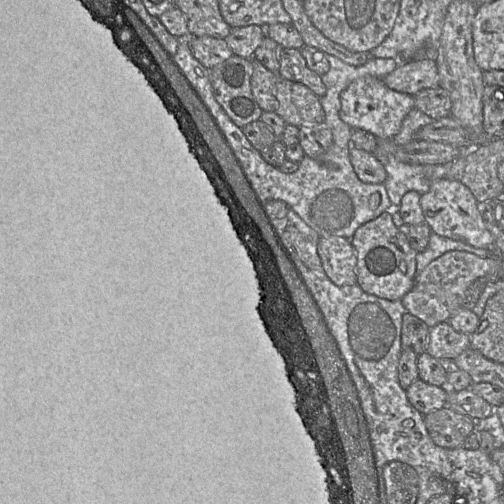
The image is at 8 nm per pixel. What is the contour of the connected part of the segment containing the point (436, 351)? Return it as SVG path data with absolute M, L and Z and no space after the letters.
M448 321L430 328L426 349L426 353L430 356L438 360L454 360L468 348L470 348L470 335L455 331Z

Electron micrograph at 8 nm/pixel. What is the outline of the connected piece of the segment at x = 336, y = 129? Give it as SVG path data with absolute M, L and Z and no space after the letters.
M189 38L179 39L178 49L175 53L176 62L199 91L217 119L236 156L239 158L246 177L248 177L252 188L262 203L269 200L281 200L288 204L321 237L340 236L347 239L351 239L361 225L386 212L391 205L391 201L384 183L362 182L351 164L352 128L340 118L340 95L351 82L365 75L384 78L399 65L400 61L398 59L370 57L365 64L353 66L331 54L325 54L330 68L327 73L321 76L326 87L326 93L320 97L320 103L325 112L324 123L333 135L333 145L326 153L316 159L305 155L295 172L284 173L278 167L272 166L263 159L261 152L253 147L245 136L242 127L236 125L231 117L227 115L214 97L210 69L194 57L189 45Z

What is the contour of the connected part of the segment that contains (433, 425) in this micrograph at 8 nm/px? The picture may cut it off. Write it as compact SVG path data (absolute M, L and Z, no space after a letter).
M449 407L424 415L430 438L439 447L456 449L463 447L466 438L475 431L475 421Z

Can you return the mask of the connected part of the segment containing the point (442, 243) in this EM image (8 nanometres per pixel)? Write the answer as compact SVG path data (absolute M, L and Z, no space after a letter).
M432 231L426 249L416 255L416 275L418 276L430 262L449 251L465 251L483 258L496 253L493 249L474 248L465 242L446 238Z

